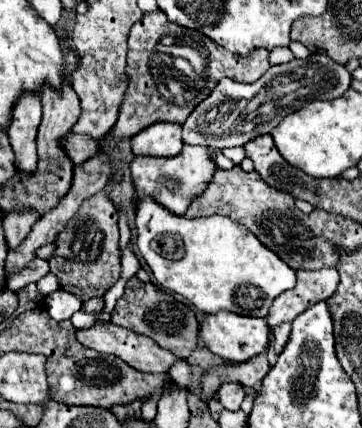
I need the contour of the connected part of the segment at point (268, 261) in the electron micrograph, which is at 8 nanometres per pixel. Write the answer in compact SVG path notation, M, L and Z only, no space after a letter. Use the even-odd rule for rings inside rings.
M136 196L132 200L136 244L146 260L154 278L176 294L182 294L204 314L216 314L228 310L242 316L264 318L274 302L284 290L296 286L296 274L288 268L272 250L268 250L246 226L224 218L186 218L168 212L168 208L158 206L148 196ZM158 234L178 234L184 242L184 256L180 260L168 260L150 248L150 242ZM260 290L264 294L260 294Z

